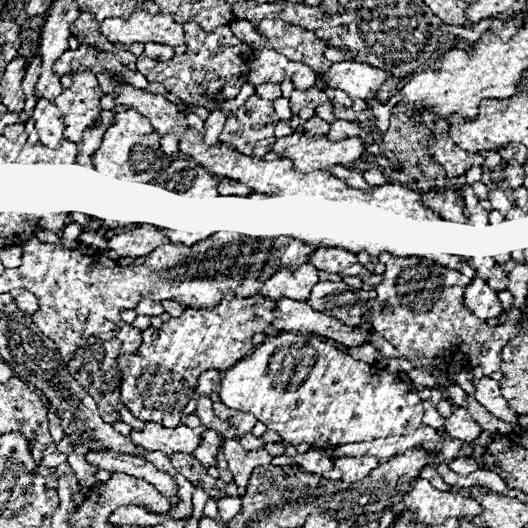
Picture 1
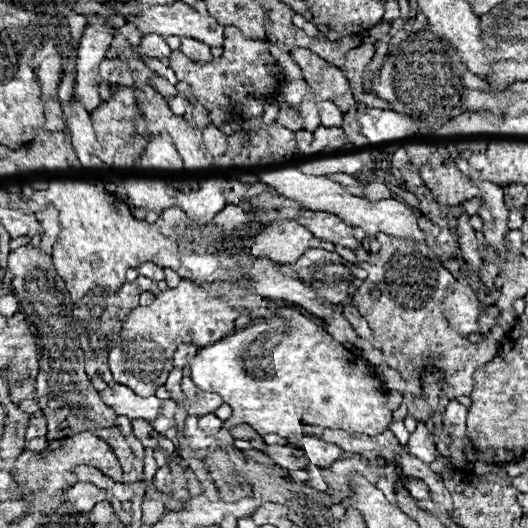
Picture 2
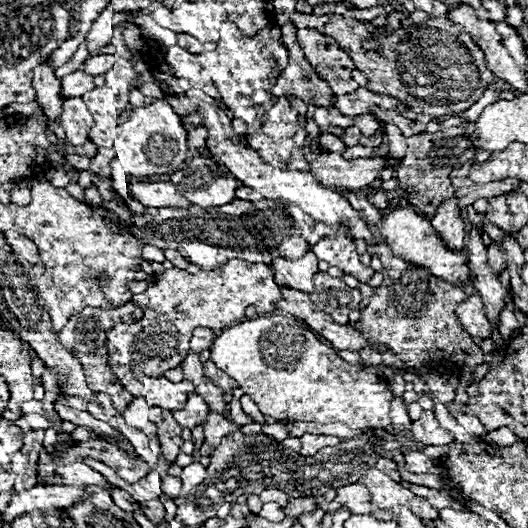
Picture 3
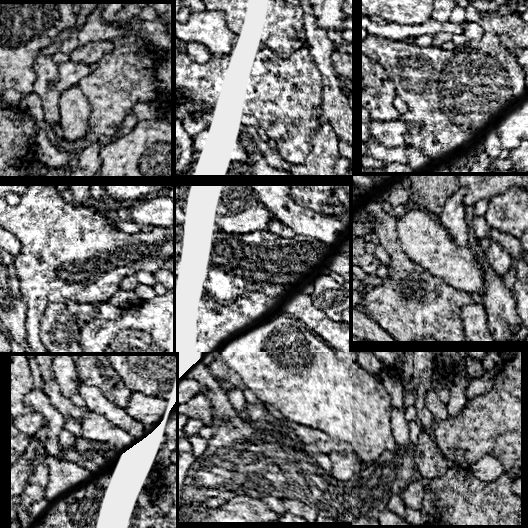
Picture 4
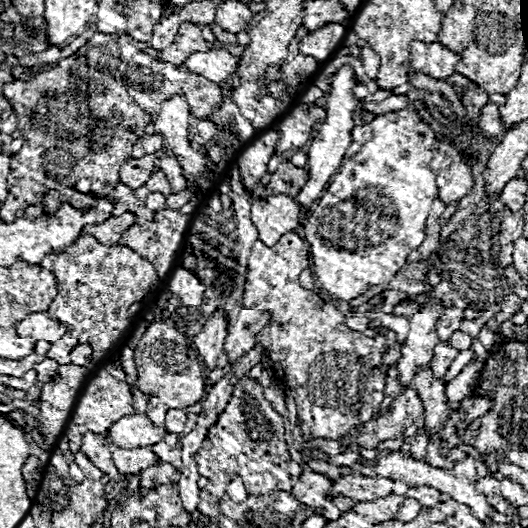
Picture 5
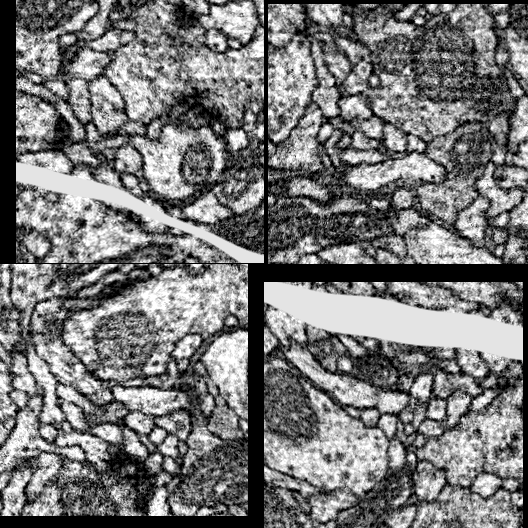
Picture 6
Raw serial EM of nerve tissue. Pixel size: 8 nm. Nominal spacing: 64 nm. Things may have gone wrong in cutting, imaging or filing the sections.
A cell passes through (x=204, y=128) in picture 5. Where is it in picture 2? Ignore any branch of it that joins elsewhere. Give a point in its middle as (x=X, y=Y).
(x=376, y=191)

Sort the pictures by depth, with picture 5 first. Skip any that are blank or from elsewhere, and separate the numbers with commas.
5, 6, 4, 3, 1, 2

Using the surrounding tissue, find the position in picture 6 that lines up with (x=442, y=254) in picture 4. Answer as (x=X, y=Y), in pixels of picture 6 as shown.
(x=454, y=258)

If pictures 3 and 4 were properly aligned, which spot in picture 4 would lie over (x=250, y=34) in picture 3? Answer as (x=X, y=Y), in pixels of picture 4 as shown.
(x=281, y=53)

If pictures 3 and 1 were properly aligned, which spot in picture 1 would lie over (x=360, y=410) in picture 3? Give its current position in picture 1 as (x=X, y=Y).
(x=394, y=419)

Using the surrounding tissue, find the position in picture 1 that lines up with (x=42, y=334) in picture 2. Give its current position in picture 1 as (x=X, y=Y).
(x=42, y=390)

